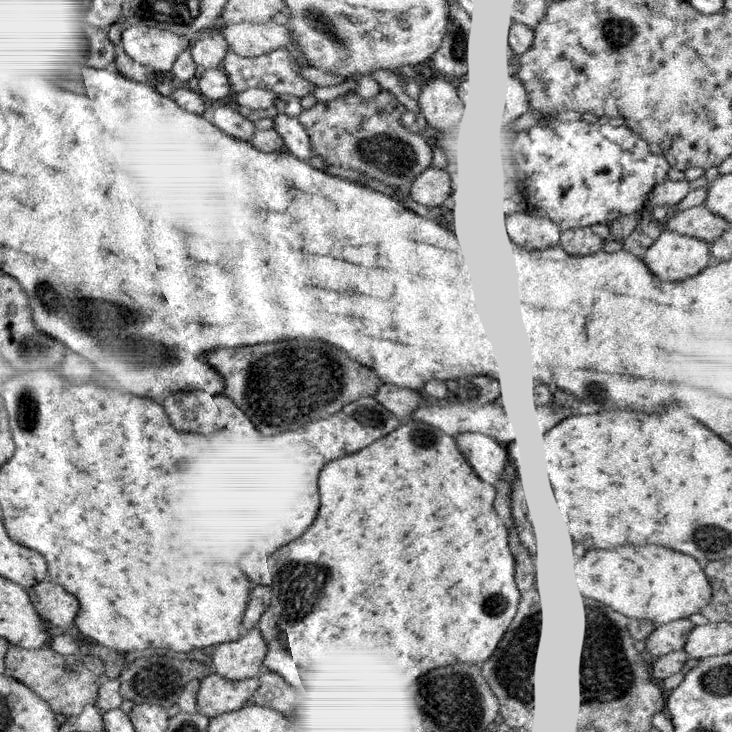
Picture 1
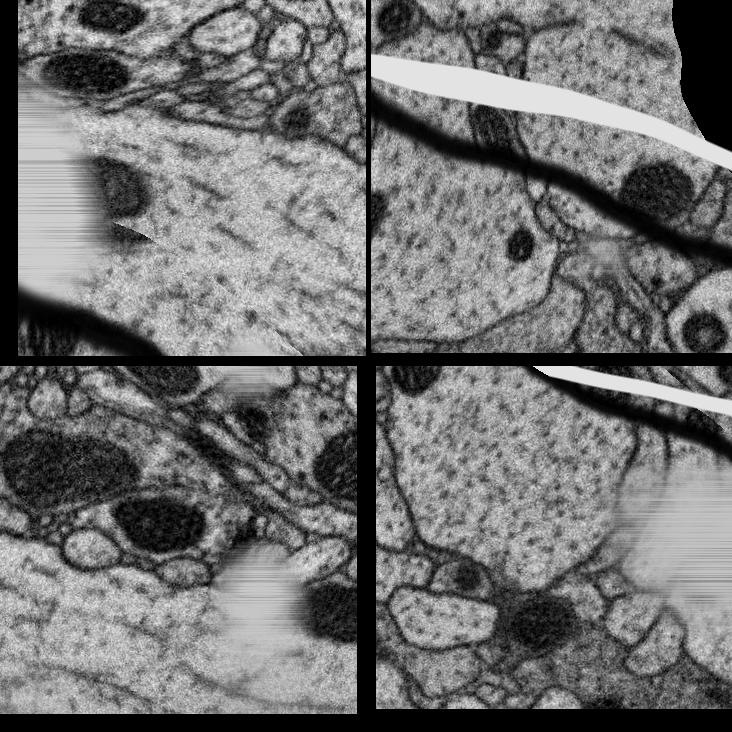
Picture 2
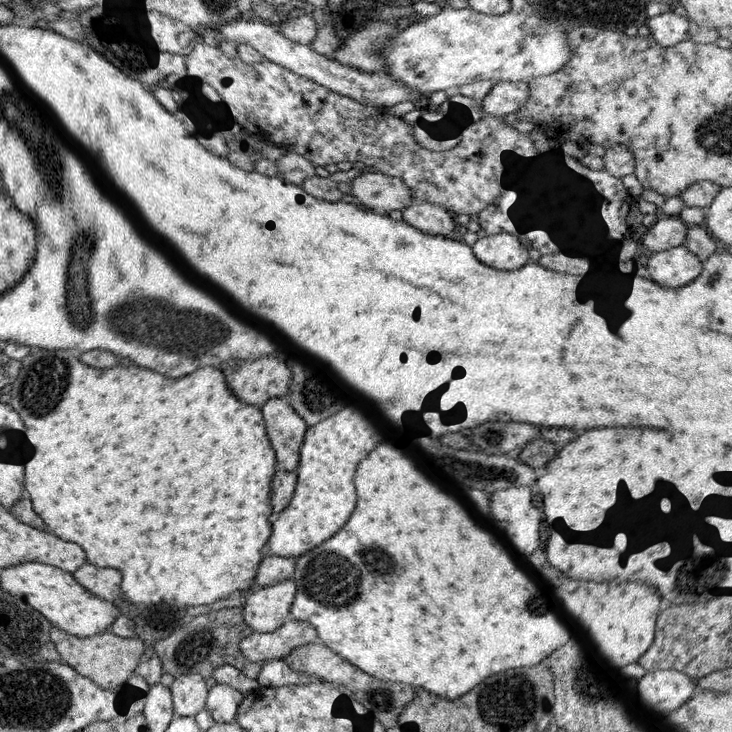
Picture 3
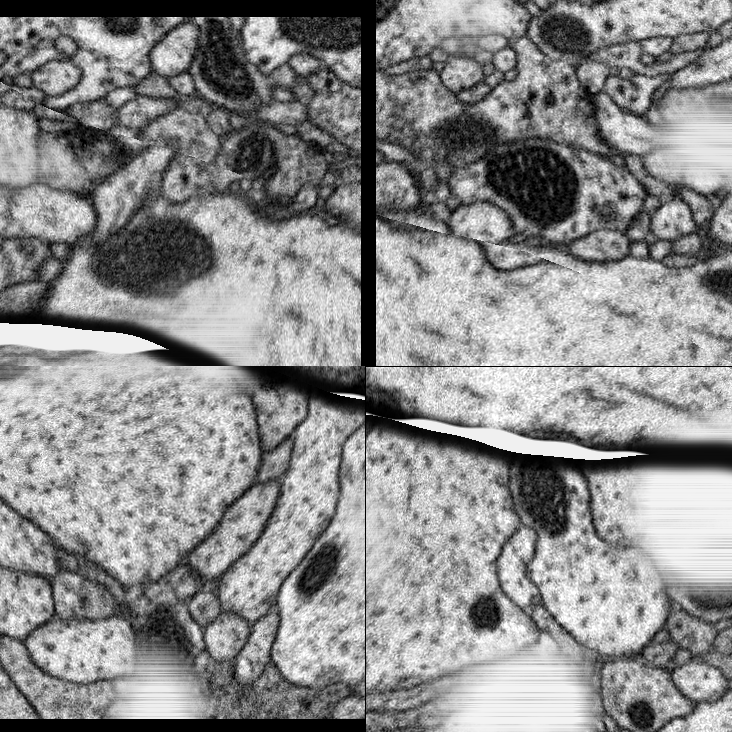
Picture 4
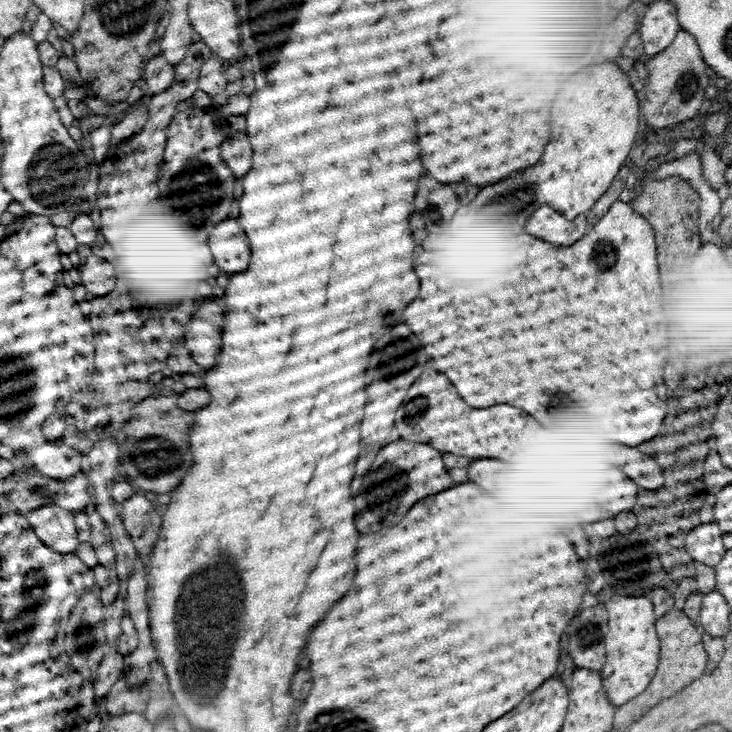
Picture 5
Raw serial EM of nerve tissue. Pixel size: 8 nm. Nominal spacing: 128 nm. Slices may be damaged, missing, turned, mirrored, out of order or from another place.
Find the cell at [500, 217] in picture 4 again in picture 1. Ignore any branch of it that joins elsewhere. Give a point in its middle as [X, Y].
[527, 231]

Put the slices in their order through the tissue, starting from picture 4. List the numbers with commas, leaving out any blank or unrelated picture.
4, 5, 2, 3, 1

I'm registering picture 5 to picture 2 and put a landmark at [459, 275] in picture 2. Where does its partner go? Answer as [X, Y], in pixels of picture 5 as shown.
[615, 320]

